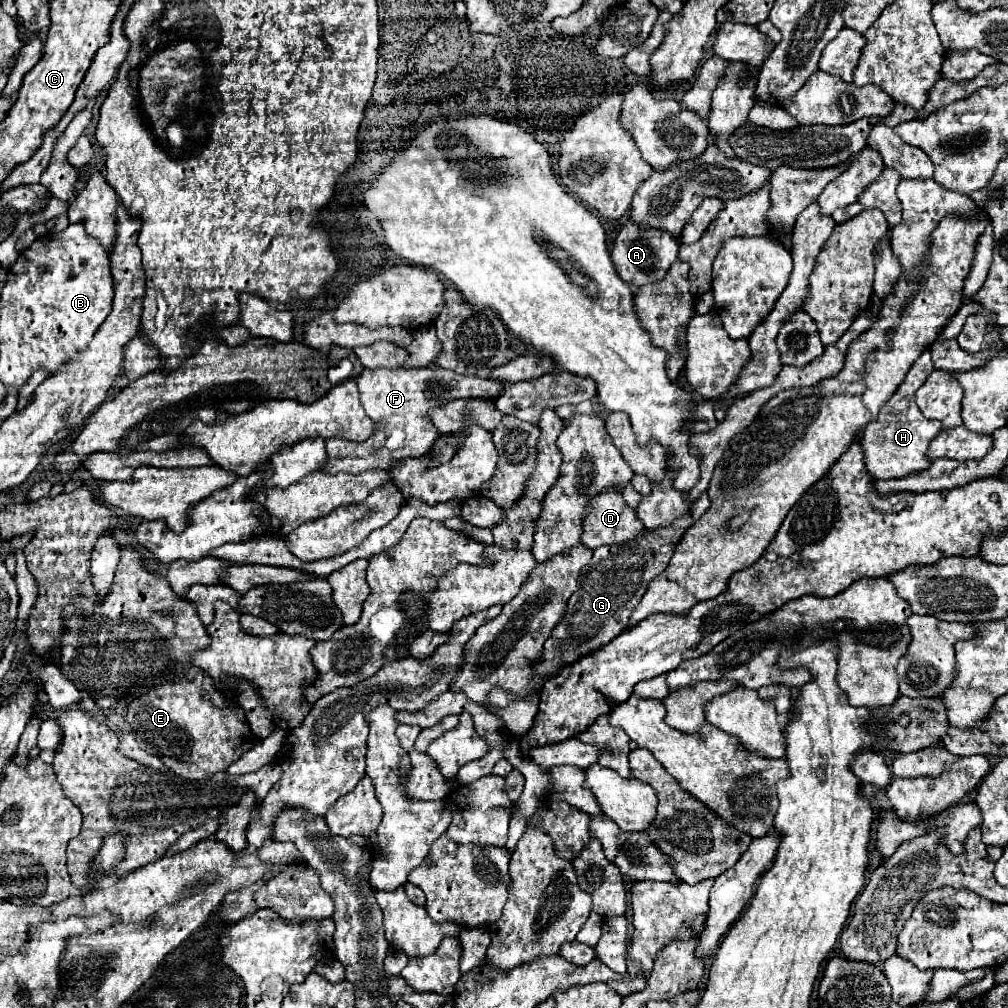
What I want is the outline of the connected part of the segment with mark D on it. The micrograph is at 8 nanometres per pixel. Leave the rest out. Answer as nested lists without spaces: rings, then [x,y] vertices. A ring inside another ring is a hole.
[[[605,488],[591,502],[583,518],[581,540],[595,550],[603,544],[623,544],[641,534],[645,526],[617,488]]]

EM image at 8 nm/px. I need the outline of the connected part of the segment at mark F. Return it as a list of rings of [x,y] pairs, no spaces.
[[[397,368],[397,370],[363,370],[359,380],[357,380],[359,392],[361,392],[361,404],[367,410],[367,416],[371,420],[375,420],[375,432],[367,442],[361,444],[353,444],[347,440],[327,440],[325,442],[325,450],[327,450],[327,464],[325,464],[325,472],[329,474],[337,474],[337,472],[347,472],[347,474],[359,474],[365,470],[385,470],[389,472],[391,466],[395,462],[407,460],[407,458],[421,458],[429,454],[429,448],[433,444],[433,440],[437,438],[437,430],[433,428],[433,424],[429,424],[429,420],[425,420],[425,412],[429,408],[435,408],[437,404],[447,404],[449,400],[455,398],[497,398],[503,392],[503,384],[497,380],[487,380],[487,378],[479,378],[479,376],[461,376],[457,372],[445,372],[441,368]]]

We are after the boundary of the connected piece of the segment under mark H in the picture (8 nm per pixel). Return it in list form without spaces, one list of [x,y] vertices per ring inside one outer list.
[[[925,350],[911,366],[907,372],[903,384],[897,388],[897,392],[891,396],[891,400],[881,408],[877,422],[869,424],[863,430],[861,438],[861,448],[865,456],[865,468],[875,480],[887,480],[887,478],[897,478],[897,476],[909,476],[909,472],[917,472],[917,468],[925,468],[925,464],[931,464],[925,460],[925,452],[941,430],[939,420],[927,420],[921,410],[915,404],[915,392],[917,388],[923,386],[923,382],[929,378],[933,372],[933,360],[929,356],[929,350]]]

